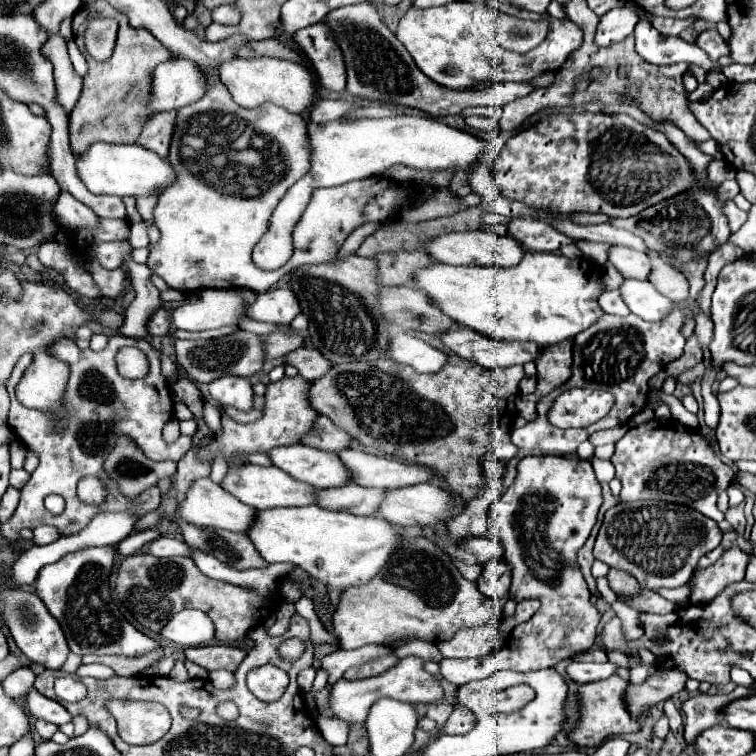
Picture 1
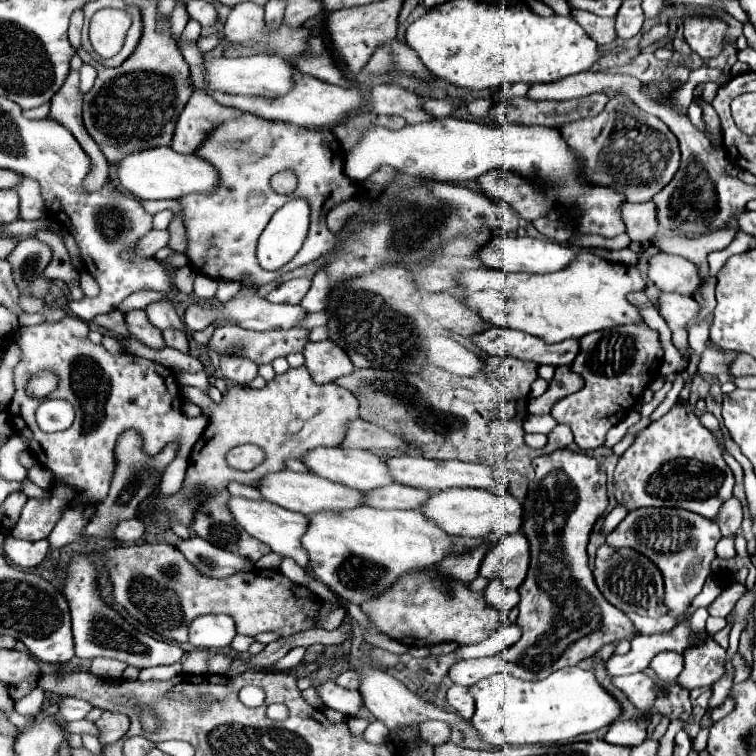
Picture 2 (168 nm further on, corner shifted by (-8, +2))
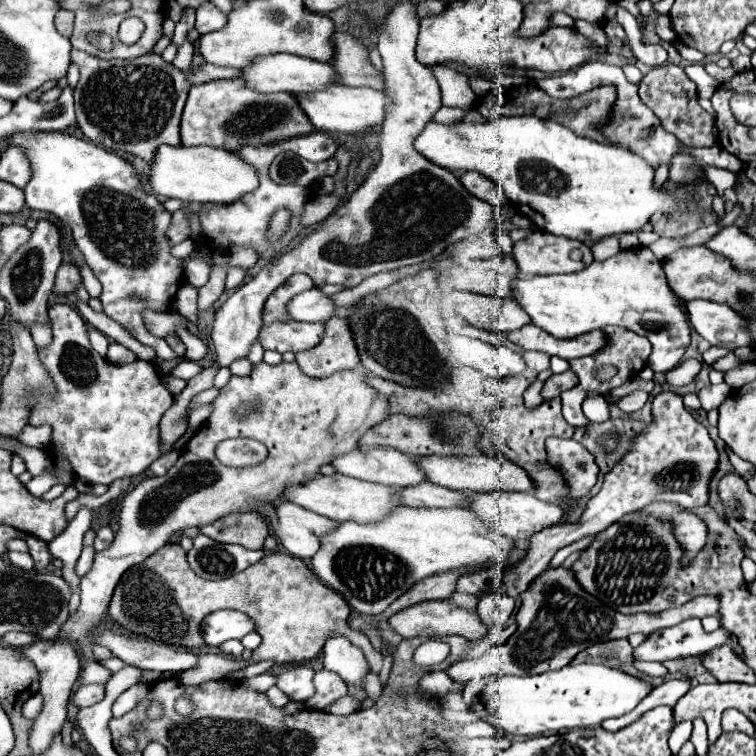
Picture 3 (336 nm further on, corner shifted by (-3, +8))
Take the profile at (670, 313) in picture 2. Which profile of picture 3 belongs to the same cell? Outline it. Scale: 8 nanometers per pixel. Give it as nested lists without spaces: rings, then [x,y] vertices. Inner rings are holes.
[[[687,301],[687,313],[695,331],[711,345],[735,351],[737,347],[753,347],[755,339],[749,333],[745,319],[741,319],[731,307],[713,301]]]

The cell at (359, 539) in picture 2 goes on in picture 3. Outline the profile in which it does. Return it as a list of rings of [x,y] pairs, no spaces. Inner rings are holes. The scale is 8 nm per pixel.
[[[397,507],[389,519],[381,523],[341,523],[337,531],[325,535],[321,539],[321,549],[311,559],[313,573],[329,583],[355,611],[365,615],[383,613],[397,597],[401,597],[409,587],[423,581],[425,577],[439,575],[445,571],[473,571],[481,569],[487,563],[505,561],[515,549],[515,543],[501,535],[501,531],[487,527],[473,511],[469,509],[413,509],[413,507]]]

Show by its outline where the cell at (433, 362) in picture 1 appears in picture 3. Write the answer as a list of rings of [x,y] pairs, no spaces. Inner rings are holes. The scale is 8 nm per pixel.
[[[451,337],[449,349],[453,357],[463,365],[469,365],[487,377],[507,377],[521,373],[525,369],[525,361],[521,355],[509,351],[507,347],[493,347],[479,339],[469,337]]]

